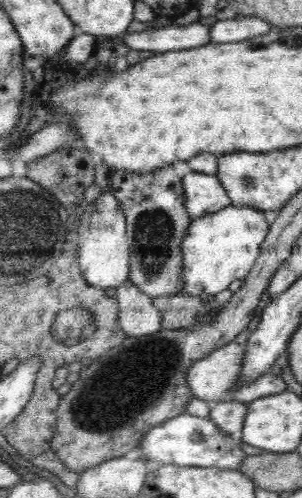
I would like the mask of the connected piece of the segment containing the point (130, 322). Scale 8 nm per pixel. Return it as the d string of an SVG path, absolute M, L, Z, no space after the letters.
M130 280L113 290L119 305L118 323L130 337L150 335L160 331L161 311L153 304L153 297L146 295Z

